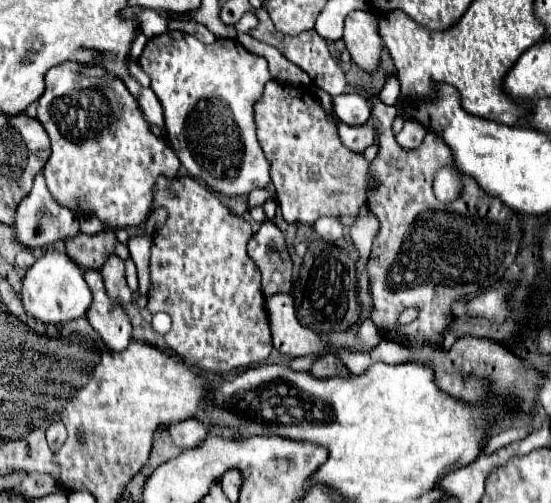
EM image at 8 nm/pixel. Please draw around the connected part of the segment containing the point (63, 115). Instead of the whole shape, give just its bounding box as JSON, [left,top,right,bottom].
[38,62,180,230]

